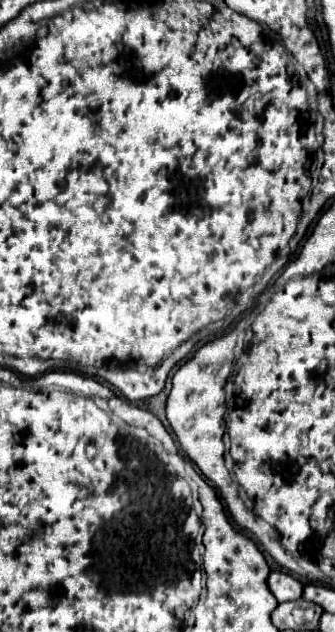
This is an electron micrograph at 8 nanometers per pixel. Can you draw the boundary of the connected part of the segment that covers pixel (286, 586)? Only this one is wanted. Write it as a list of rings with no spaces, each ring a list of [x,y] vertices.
[[[270,572],[268,588],[276,596],[278,602],[298,600],[298,598],[302,598],[302,590],[304,590],[302,582],[286,572]]]

